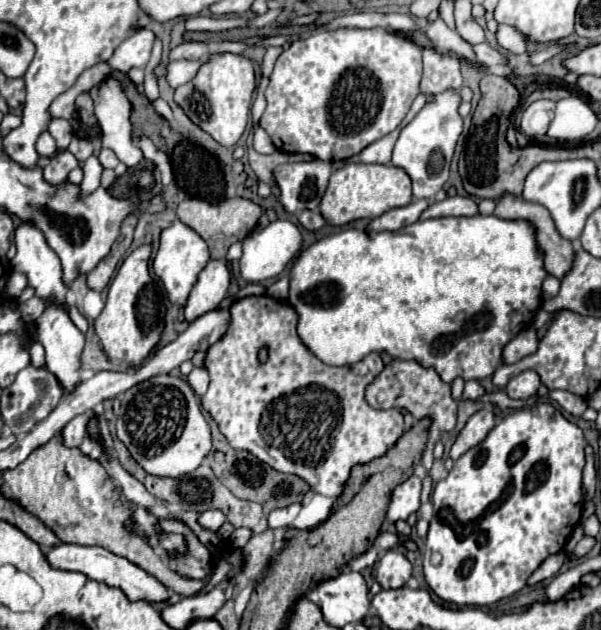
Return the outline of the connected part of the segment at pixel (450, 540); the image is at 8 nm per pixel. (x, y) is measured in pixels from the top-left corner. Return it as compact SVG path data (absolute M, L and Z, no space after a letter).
M539 402L505 416L479 446L467 450L455 462L449 476L437 482L433 490L435 512L423 554L425 582L429 588L443 602L457 606L489 606L519 592L539 564L567 544L573 528L581 520L583 448L583 430L549 402Z

